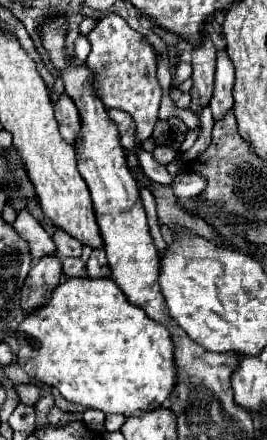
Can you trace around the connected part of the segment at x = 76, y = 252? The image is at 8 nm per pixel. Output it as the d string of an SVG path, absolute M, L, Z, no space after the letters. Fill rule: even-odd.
M56 228L52 240L54 240L54 244L56 244L58 256L62 256L62 258L66 258L66 256L80 256L80 252L82 252L80 240L72 238L72 236L70 236L68 232L64 232L64 230L58 230L58 228Z

